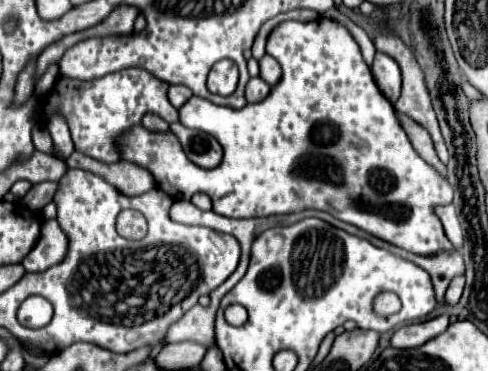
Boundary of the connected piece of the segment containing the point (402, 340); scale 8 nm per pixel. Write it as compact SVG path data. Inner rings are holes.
M439 315L435 319L423 321L423 323L413 323L413 325L405 325L401 329L397 329L391 337L391 345L397 349L413 349L413 347L421 347L423 343L431 341L433 337L441 335L445 329L449 327L449 317L447 315Z

